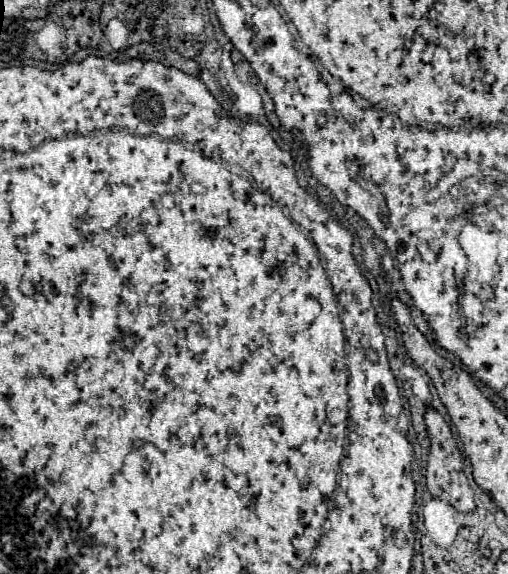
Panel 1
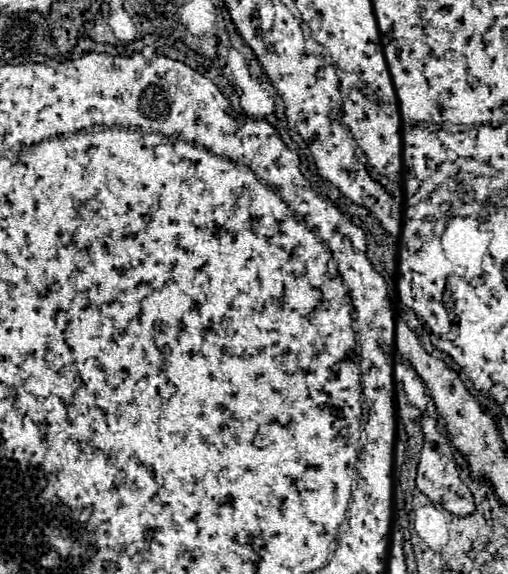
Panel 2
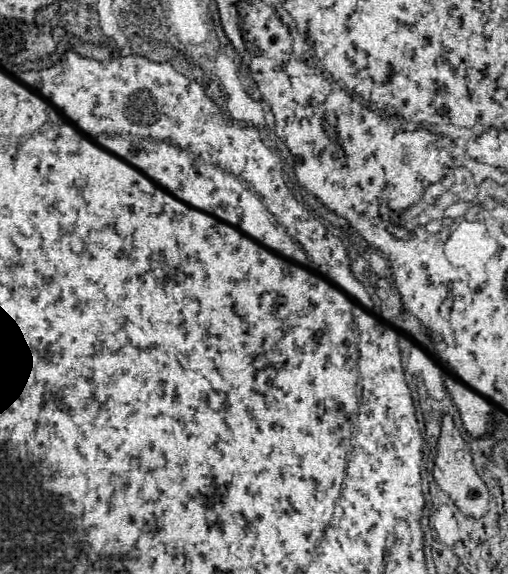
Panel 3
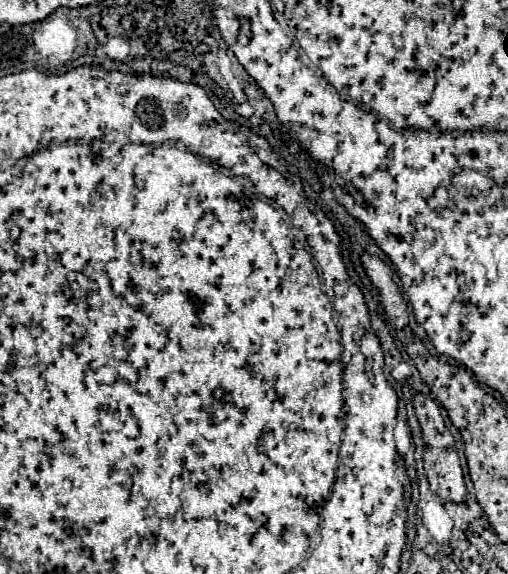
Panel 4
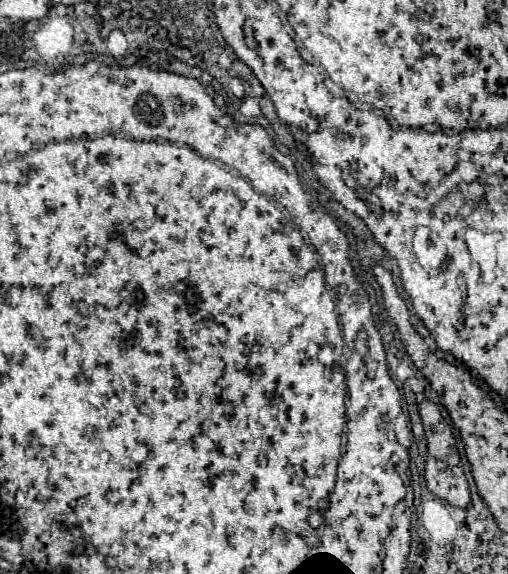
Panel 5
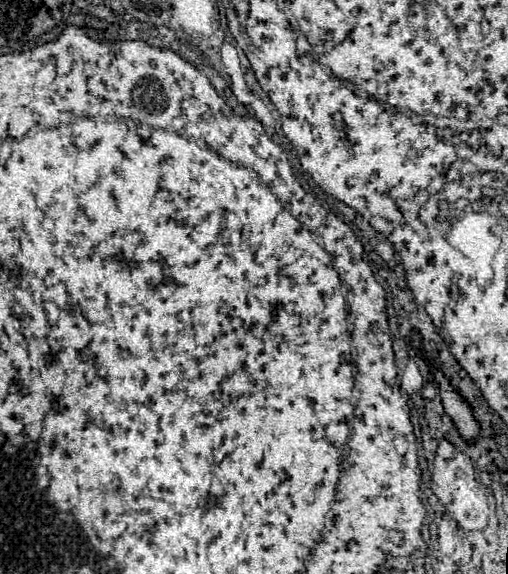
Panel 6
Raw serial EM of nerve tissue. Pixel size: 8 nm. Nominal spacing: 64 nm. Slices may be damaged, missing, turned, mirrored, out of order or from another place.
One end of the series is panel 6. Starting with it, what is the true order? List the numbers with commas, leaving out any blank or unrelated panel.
6, 3, 2, 1, 5, 4

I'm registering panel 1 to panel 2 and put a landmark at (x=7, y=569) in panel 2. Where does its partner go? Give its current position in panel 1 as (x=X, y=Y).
(x=4, y=569)

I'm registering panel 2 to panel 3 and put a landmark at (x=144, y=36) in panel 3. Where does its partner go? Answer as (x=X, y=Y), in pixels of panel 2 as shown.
(x=156, y=29)

